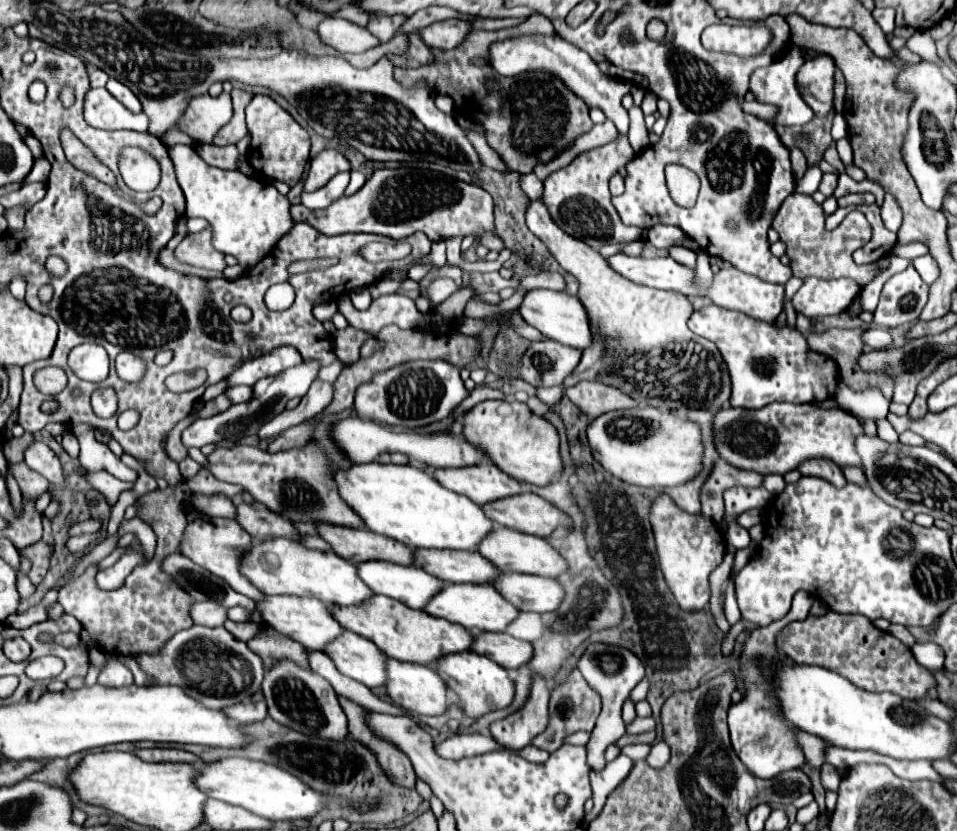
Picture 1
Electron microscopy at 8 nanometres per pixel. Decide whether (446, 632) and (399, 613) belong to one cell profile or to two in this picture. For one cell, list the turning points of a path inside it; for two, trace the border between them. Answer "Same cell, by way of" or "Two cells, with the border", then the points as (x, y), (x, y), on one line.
Same cell, by way of (446, 629)

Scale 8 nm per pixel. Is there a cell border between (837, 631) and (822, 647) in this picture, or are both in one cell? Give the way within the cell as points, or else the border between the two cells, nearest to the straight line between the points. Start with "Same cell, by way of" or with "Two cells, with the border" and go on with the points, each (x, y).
Same cell, by way of (825, 635)

